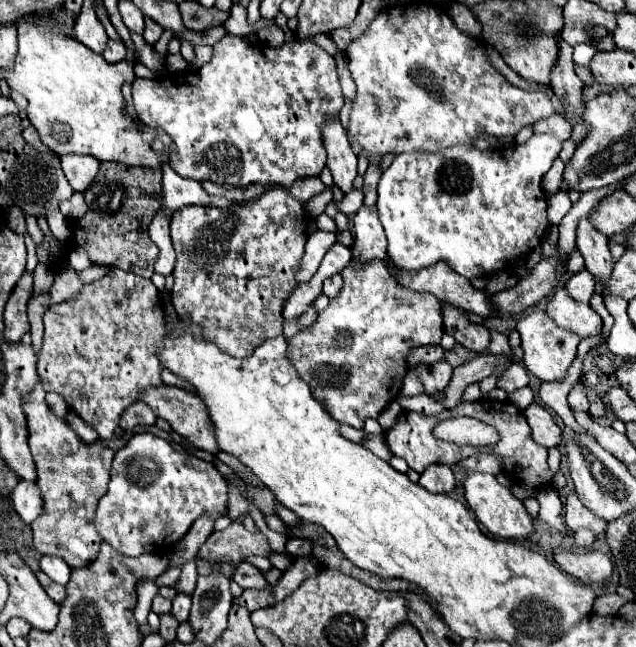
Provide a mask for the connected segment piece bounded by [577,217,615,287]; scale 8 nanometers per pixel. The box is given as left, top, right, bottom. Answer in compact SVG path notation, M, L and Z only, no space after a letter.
M583 217L579 221L579 227L577 227L577 249L581 251L583 259L585 259L585 267L591 275L595 275L595 279L607 287L609 285L609 279L611 279L611 273L613 273L613 267L615 267L615 261L611 257L611 251L609 251L609 245L607 245L607 237L603 233L597 233L587 217Z

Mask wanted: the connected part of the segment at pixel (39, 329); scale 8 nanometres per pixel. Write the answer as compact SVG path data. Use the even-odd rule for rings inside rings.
M41 293L37 297L31 299L27 313L29 313L29 321L31 321L31 347L35 351L35 355L41 353L41 345L43 345L43 313L49 307L49 293Z

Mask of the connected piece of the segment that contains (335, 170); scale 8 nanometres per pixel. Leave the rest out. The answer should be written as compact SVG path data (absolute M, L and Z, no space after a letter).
M327 121L323 129L325 147L327 147L327 167L333 173L335 185L349 193L353 191L353 179L357 177L357 155L351 151L345 129L339 121Z

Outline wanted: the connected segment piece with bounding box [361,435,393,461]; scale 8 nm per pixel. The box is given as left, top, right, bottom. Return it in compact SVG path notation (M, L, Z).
M369 435L367 439L363 439L363 441L361 441L361 445L363 445L365 449L369 449L371 453L375 453L379 459L389 461L389 459L393 457L393 453L387 449L385 439L383 439L381 435Z

